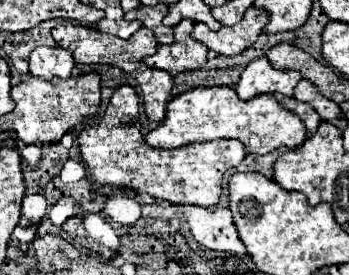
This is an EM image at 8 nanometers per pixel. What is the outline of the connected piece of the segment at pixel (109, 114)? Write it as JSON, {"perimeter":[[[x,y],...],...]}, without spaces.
{"perimeter":[[[121,86],[111,96],[101,122],[87,126],[77,140],[83,162],[95,182],[125,186],[171,204],[197,204],[203,208],[219,202],[221,176],[245,158],[245,146],[239,140],[213,140],[175,150],[155,150],[147,146],[139,124],[139,96],[131,86]]]}

